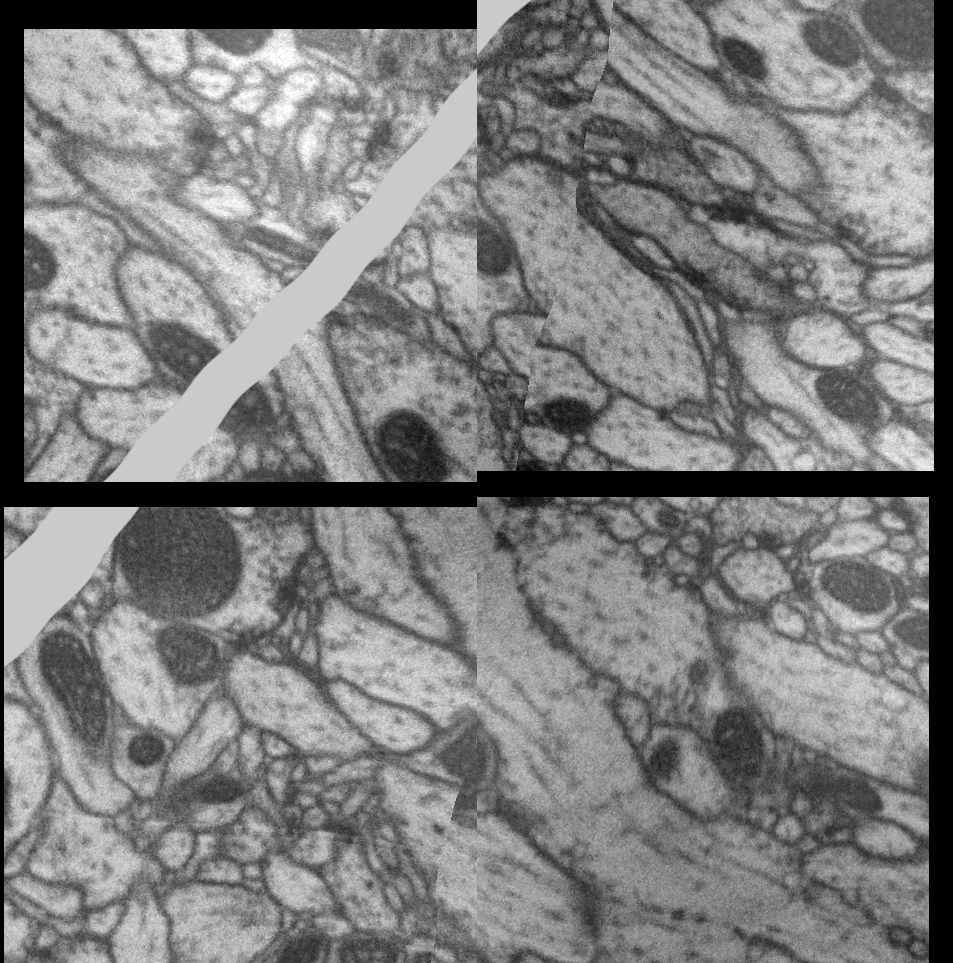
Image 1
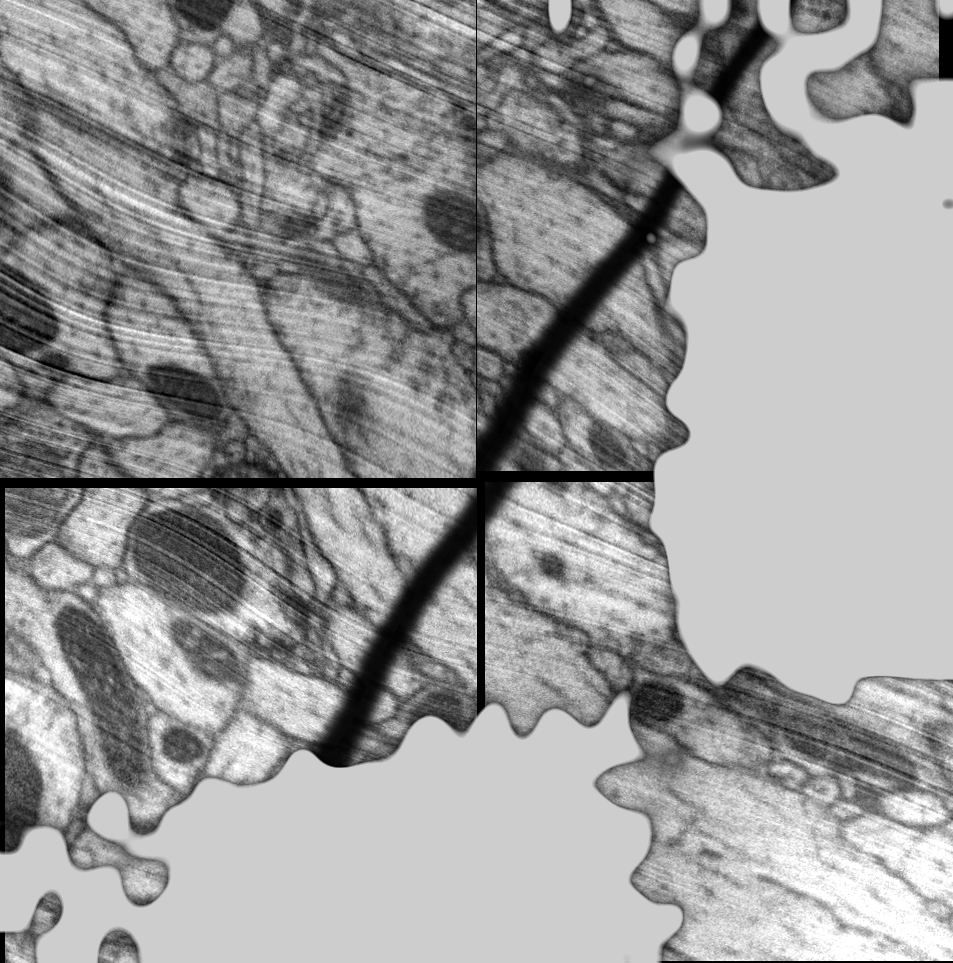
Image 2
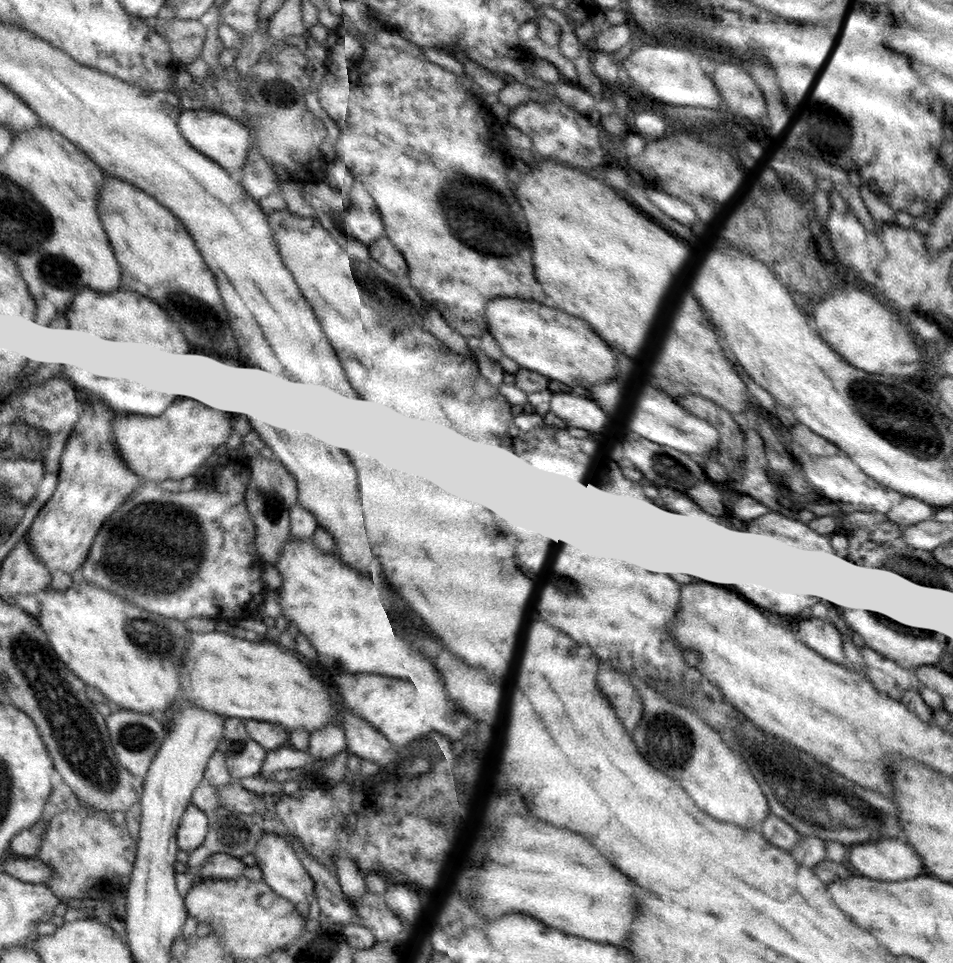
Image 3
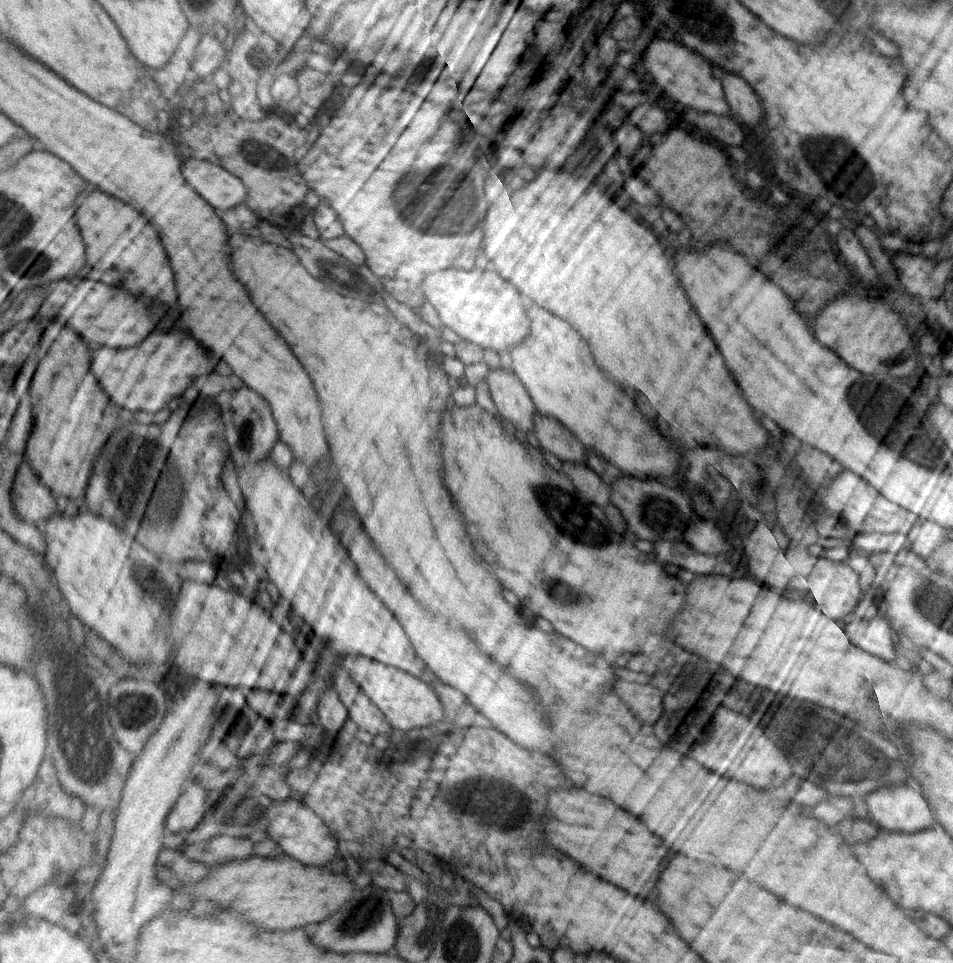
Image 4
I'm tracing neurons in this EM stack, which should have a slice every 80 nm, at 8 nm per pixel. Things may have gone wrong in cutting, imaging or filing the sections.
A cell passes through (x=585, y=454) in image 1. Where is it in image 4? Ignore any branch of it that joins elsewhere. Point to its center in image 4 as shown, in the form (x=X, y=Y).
(x=557, y=440)

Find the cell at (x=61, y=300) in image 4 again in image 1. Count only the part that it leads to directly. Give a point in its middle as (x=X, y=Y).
(x=104, y=356)

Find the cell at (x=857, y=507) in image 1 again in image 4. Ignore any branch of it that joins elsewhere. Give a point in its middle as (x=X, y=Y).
(x=924, y=538)

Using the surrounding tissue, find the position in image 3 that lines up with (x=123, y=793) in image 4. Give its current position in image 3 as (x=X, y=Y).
(x=143, y=808)

